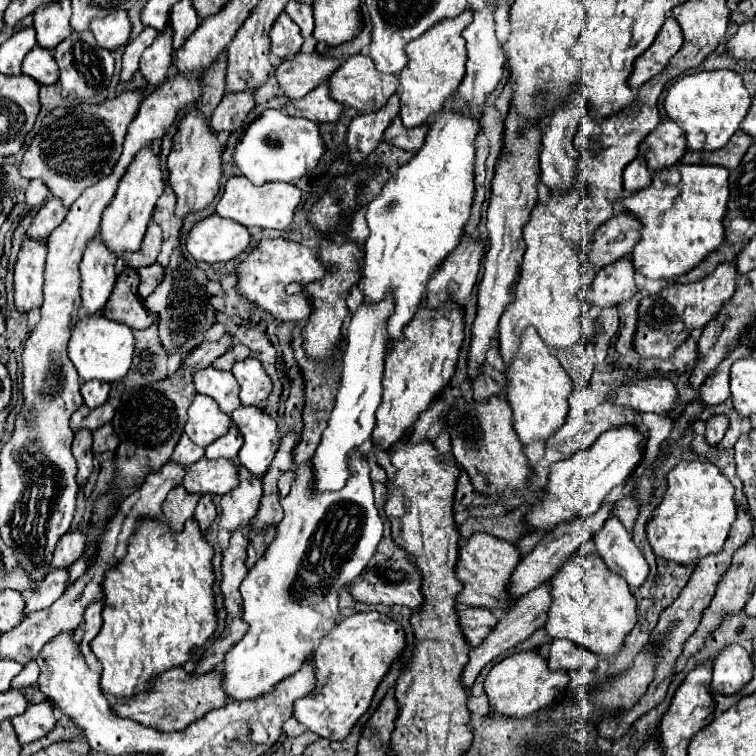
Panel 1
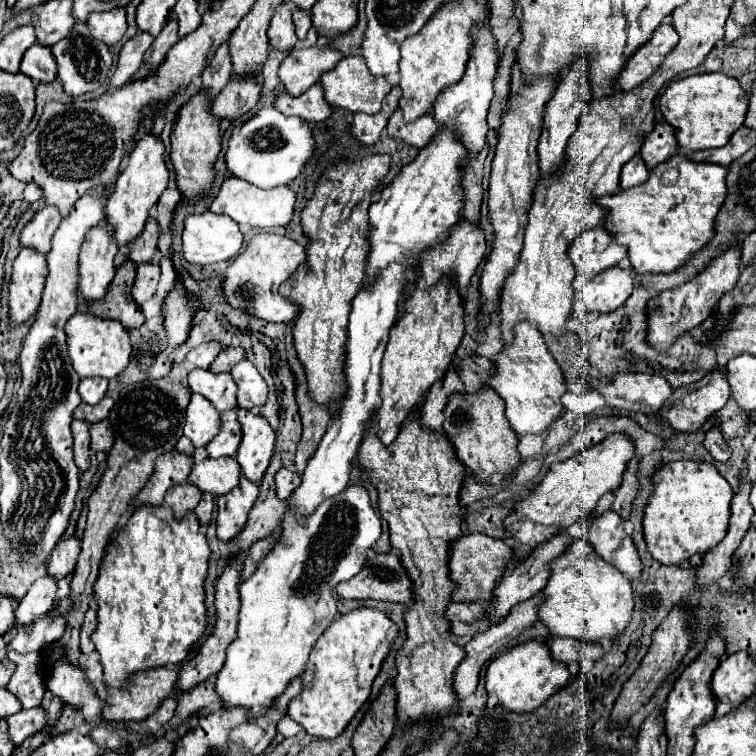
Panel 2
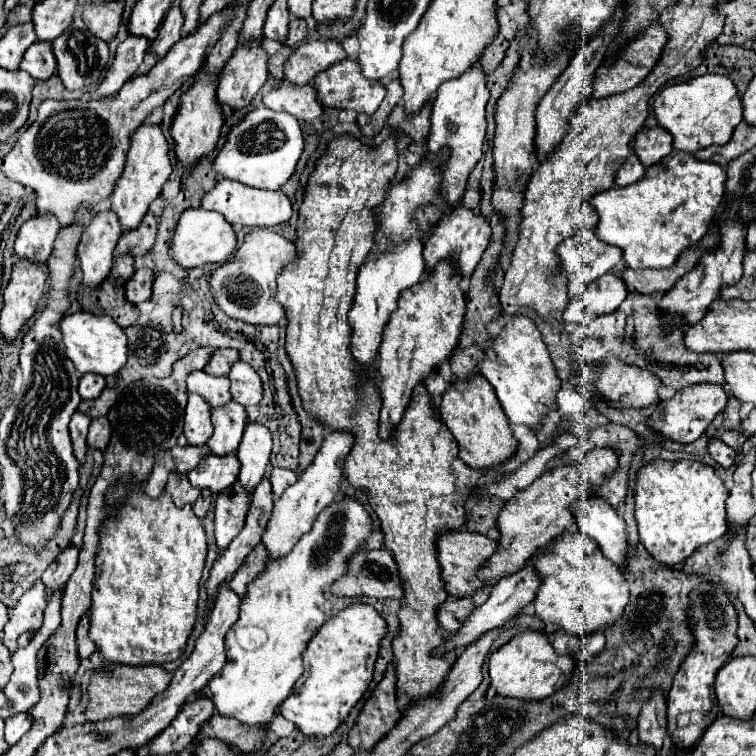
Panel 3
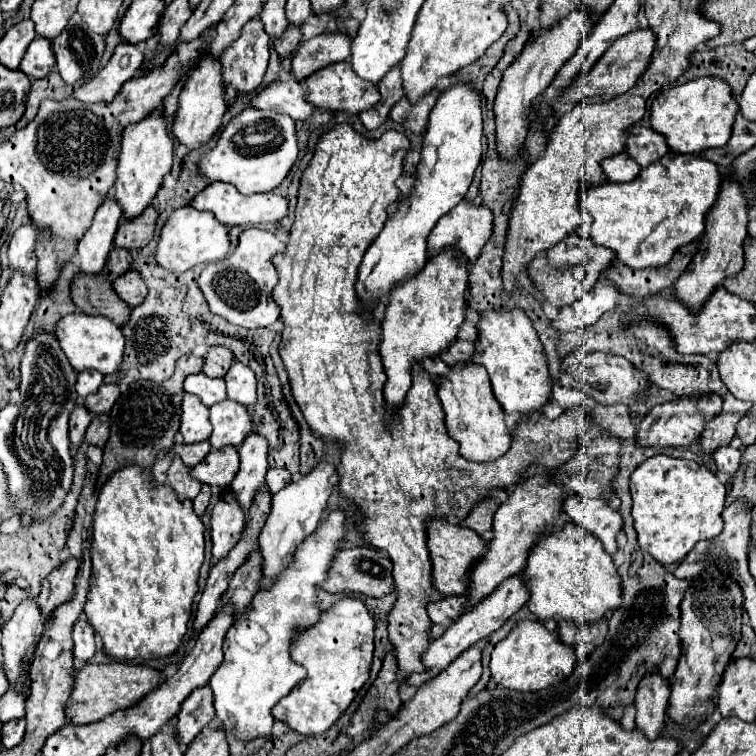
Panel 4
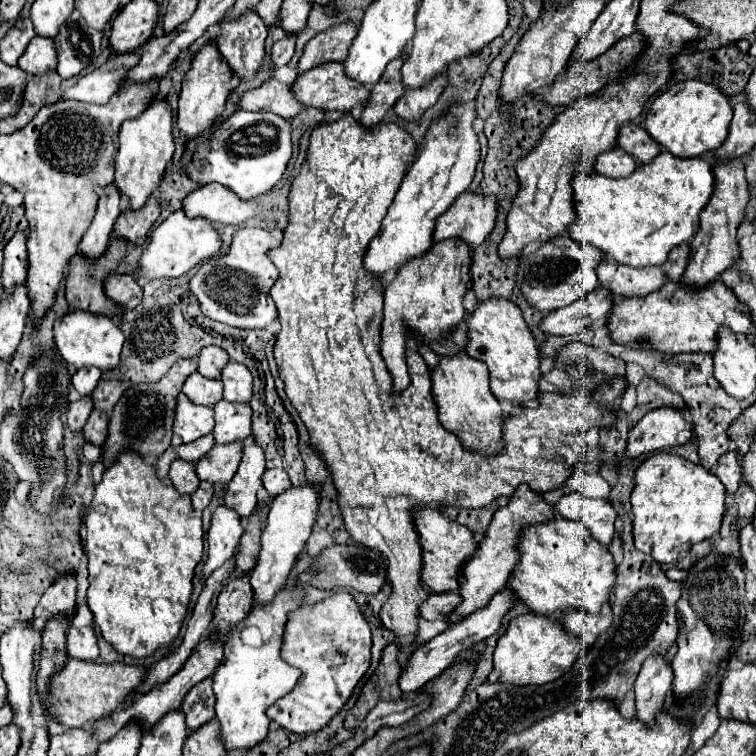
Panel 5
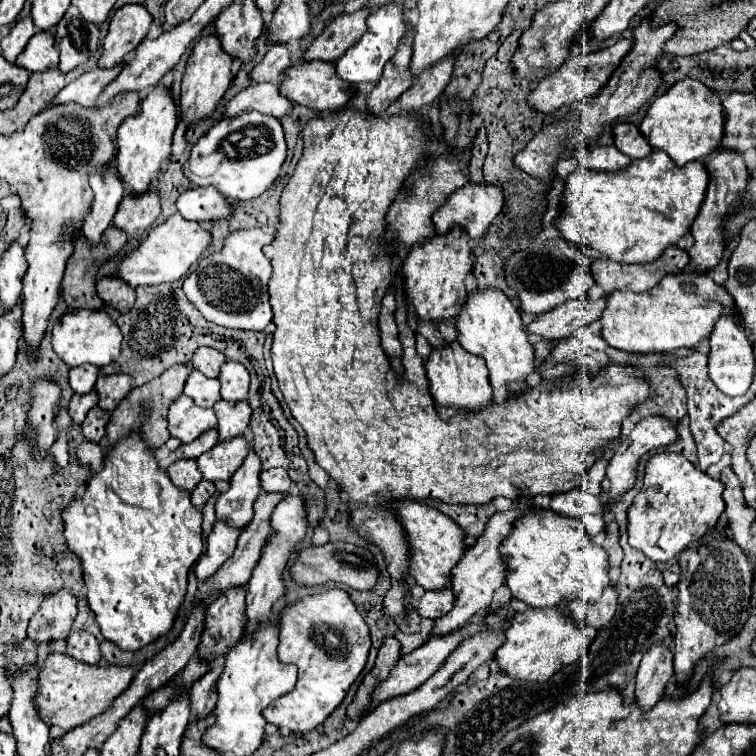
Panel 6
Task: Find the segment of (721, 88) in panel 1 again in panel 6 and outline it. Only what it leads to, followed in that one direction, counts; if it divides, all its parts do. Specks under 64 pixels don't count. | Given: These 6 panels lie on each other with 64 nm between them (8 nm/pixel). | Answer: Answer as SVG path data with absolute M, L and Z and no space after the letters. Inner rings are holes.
M686 78L670 86L662 96L658 96L642 124L640 132L646 136L646 140L656 150L664 150L670 154L670 158L682 166L692 160L700 160L720 148L722 136L724 136L724 124L726 124L726 110L722 108L722 100L718 94L714 94L710 88L706 88L702 82Z

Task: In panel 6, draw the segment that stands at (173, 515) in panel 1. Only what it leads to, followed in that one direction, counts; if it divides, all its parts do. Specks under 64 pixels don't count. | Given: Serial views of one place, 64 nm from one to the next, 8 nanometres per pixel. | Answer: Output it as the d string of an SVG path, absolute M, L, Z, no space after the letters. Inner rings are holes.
M178 460L178 462L170 464L168 476L176 488L182 488L188 492L192 492L196 488L196 484L202 480L196 460Z

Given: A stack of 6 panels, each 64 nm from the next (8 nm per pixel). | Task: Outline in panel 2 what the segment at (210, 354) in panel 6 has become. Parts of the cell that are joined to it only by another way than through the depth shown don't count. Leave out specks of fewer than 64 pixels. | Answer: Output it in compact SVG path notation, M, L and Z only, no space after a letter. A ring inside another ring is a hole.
M228 346L228 348L224 348L218 356L216 356L216 360L210 364L210 370L212 372L230 372L230 368L234 366L234 364L238 364L242 358L246 356L246 350L244 348L232 348L232 346Z

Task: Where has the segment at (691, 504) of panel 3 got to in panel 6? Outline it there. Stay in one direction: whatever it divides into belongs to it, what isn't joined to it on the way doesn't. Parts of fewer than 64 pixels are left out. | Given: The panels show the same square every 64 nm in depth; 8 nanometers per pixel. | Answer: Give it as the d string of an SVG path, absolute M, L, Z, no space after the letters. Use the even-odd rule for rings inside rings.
M654 454L644 468L644 488L628 510L628 542L654 562L668 562L688 548L690 540L704 538L716 528L724 512L724 484L690 464L682 454Z

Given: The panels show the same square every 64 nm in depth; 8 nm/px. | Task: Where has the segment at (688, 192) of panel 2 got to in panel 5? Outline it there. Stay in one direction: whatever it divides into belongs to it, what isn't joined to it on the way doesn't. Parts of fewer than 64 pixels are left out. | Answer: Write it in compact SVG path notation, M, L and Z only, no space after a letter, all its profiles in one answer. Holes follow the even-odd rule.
M662 152L652 162L638 166L632 176L622 180L610 180L600 174L586 176L584 172L574 178L574 202L578 220L568 228L568 232L580 242L604 250L620 264L632 268L662 266L674 246L680 246L682 242L694 238L694 234L700 228L700 218L698 218L700 210L704 210L704 206L710 202L712 192L714 192L714 172L710 162L702 158L682 160L670 152Z

